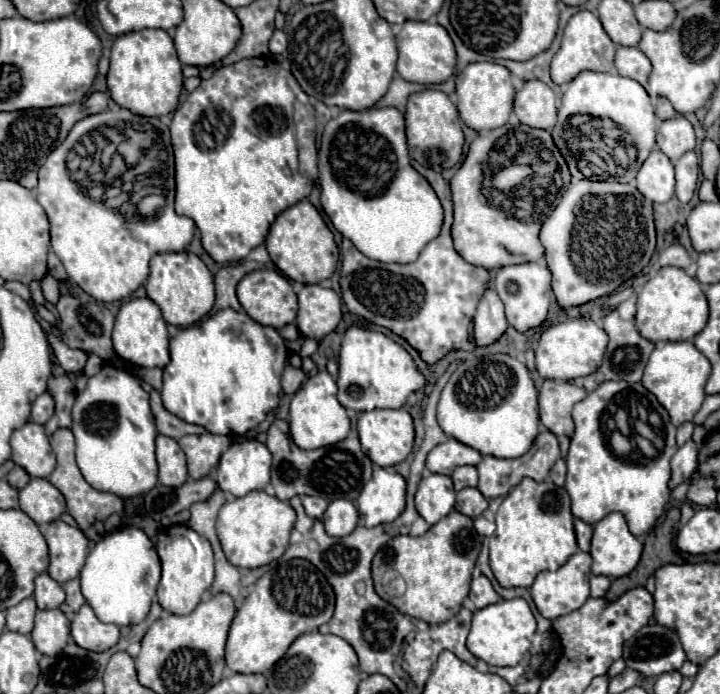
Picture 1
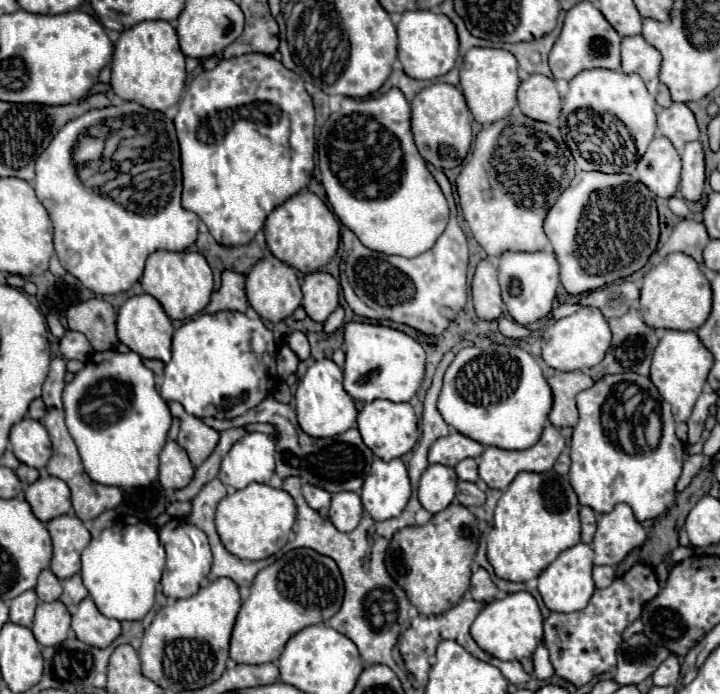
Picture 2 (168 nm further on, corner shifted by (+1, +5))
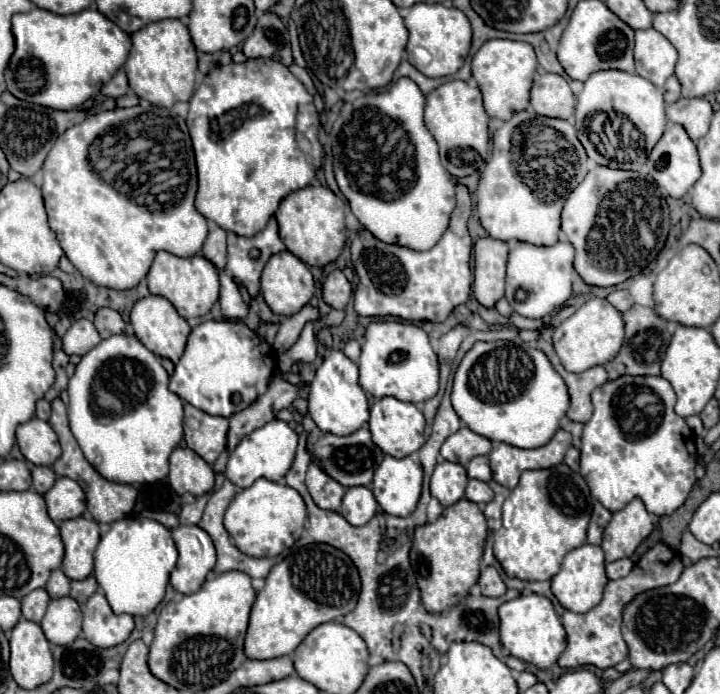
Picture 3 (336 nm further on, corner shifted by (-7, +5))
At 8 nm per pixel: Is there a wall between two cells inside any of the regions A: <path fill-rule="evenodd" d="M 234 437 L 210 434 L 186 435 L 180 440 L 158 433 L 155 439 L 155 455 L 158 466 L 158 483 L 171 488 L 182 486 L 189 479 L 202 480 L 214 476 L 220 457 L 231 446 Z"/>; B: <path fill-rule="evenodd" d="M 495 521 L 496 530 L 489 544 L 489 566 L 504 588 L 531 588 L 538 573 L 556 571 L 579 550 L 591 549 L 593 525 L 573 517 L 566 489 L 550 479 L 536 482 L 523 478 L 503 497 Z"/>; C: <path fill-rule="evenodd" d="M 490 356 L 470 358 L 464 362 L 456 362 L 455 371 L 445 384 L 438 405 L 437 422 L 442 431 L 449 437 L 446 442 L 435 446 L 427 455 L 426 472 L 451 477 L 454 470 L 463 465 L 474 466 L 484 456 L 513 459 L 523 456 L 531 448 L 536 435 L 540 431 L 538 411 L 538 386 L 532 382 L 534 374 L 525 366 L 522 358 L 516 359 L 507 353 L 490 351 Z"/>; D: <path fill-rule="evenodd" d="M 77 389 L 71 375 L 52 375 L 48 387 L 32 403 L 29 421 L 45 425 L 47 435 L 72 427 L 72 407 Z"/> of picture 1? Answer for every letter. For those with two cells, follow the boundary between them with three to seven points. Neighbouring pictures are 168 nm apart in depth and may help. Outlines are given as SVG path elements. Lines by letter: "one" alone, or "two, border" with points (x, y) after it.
A: two, border (177, 440), (186, 458), (186, 472), (189, 478)
B: two, border (573, 517), (572, 525), (579, 549)
C: two, border (449, 437), (451, 436), (473, 447), (483, 456)
D: two, border (47, 388), (53, 397), (55, 405), (53, 413), (45, 424)

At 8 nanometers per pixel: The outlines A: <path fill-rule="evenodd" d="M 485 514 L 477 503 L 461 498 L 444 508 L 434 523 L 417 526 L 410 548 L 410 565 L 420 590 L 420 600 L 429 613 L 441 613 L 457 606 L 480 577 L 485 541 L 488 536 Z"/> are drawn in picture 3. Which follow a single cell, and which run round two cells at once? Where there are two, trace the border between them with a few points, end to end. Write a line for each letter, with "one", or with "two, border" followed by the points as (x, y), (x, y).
A: one

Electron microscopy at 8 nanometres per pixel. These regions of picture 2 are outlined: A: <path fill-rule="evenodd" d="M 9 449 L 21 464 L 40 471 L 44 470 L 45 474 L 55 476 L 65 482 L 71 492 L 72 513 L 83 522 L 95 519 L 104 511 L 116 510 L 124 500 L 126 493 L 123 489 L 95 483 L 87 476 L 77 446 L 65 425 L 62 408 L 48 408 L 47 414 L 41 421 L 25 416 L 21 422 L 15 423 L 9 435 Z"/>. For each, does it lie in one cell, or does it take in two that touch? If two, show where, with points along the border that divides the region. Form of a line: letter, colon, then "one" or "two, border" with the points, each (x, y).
A: two, border (41, 421), (51, 444), (51, 453), (44, 470)

